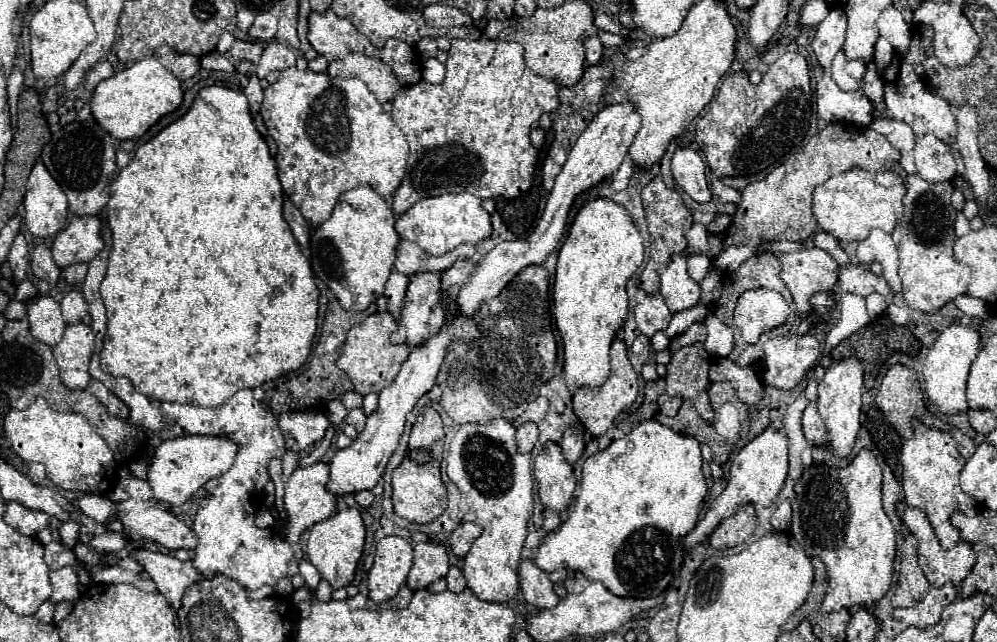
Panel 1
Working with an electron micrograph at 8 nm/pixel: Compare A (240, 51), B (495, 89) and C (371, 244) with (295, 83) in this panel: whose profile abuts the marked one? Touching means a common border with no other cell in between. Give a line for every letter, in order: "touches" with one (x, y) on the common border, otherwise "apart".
A: apart
B: touches (408, 156)
C: touches (348, 190)

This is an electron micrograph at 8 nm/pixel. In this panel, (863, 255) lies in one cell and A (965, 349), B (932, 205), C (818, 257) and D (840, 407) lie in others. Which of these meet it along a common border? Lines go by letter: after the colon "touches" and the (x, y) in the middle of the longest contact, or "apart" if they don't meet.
A: apart
B: touches (898, 261)
C: apart
D: apart

